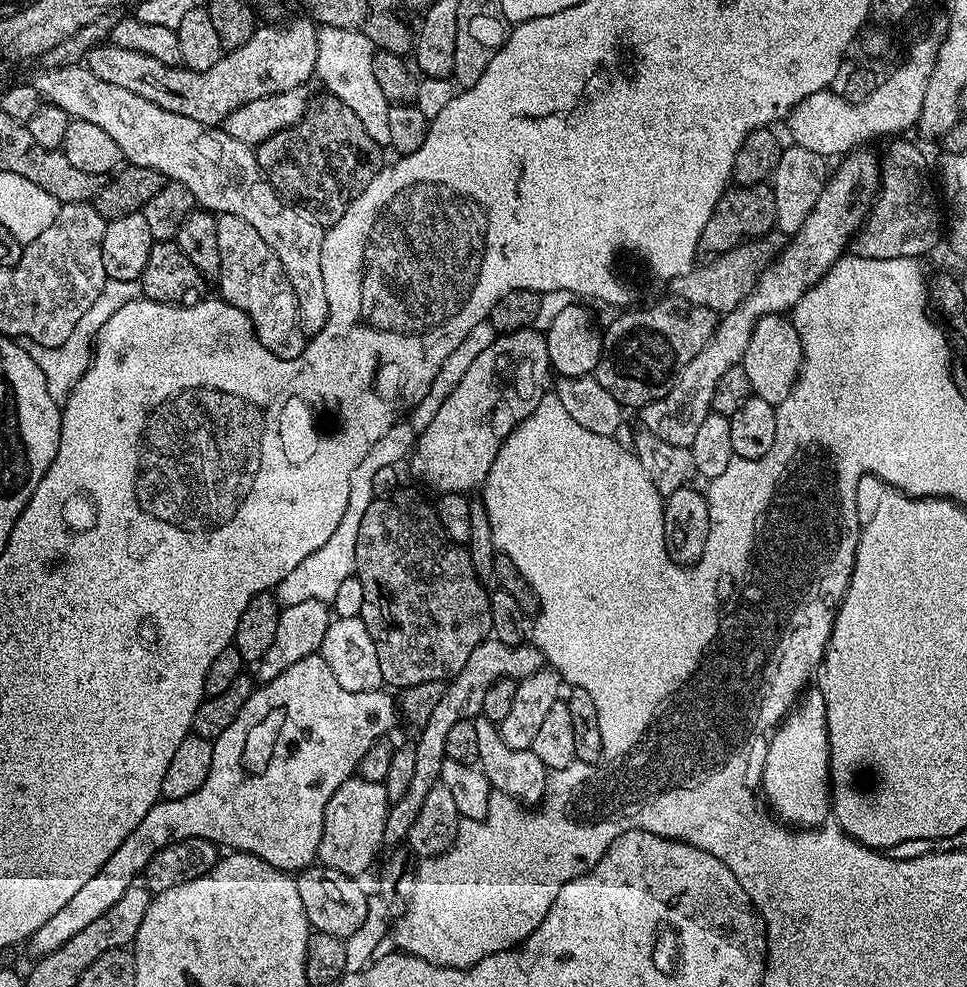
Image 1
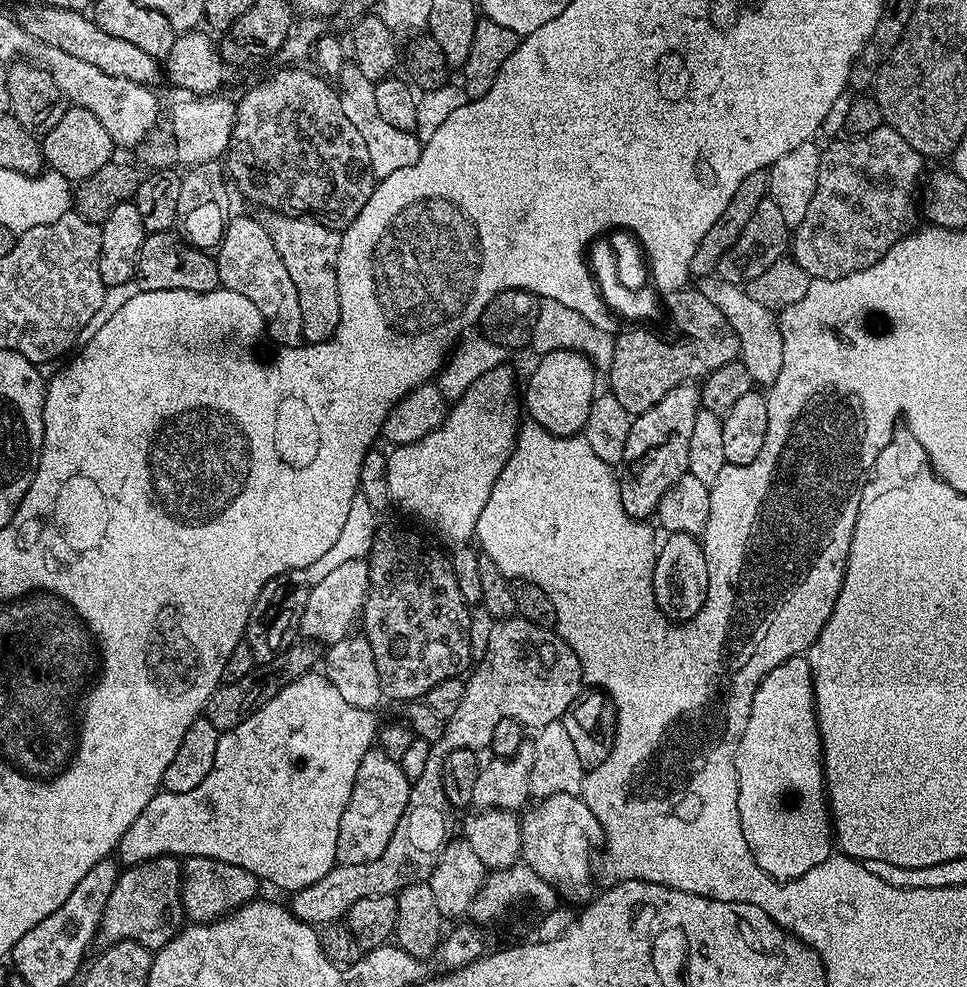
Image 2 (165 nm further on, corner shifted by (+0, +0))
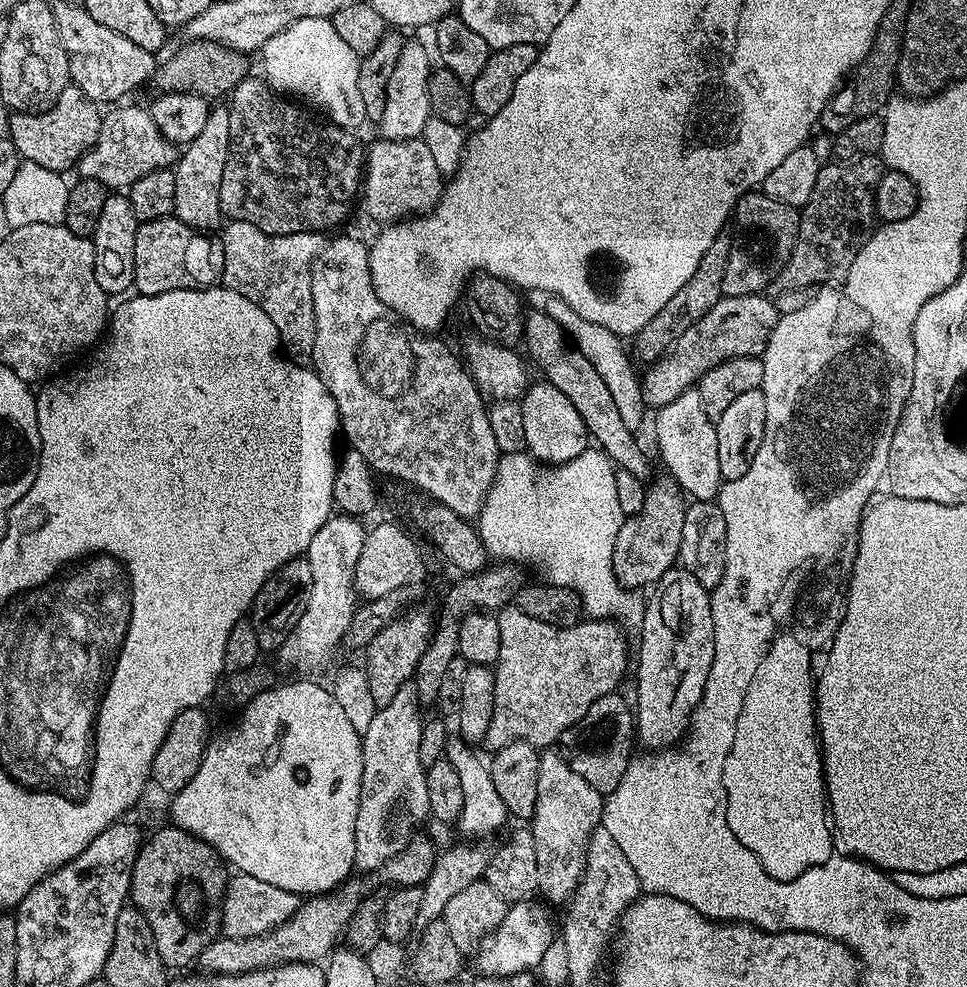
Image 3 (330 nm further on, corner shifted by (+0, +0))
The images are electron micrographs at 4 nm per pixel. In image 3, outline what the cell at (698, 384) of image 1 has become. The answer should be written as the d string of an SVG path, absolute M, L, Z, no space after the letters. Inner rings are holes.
M657 475L647 485L644 505L637 516L623 521L614 538L612 565L618 583L629 590L644 590L658 582L666 570L677 567L682 546L685 497L672 476Z

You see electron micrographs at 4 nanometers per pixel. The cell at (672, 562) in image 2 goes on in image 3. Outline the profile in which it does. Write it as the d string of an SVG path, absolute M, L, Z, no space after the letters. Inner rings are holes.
M677 566L666 570L666 574L662 574L662 578L658 578L658 582L651 585L650 591L646 596L644 606L644 617L638 629L640 635L640 653L634 656L634 672L636 668L636 700L634 699L634 719L636 722L635 735L645 744L645 749L654 750L672 741L679 733L680 735L687 729L692 717L692 711L700 704L702 694L706 690L706 678L710 678L710 666L714 662L714 618L712 617L712 597L709 589L702 586L702 582L698 582L698 578L694 578L694 574L690 574L690 570L683 566Z

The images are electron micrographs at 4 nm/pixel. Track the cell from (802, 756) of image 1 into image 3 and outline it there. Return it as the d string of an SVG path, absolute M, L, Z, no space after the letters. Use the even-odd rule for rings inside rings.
M777 635L758 662L758 670L754 670L754 678L750 678L750 690L746 690L742 714L738 714L734 746L730 746L722 782L730 830L734 830L734 838L758 858L770 878L793 880L806 870L819 868L833 859L834 828L826 803L824 762L816 726L814 668L812 672L812 656L798 637Z

